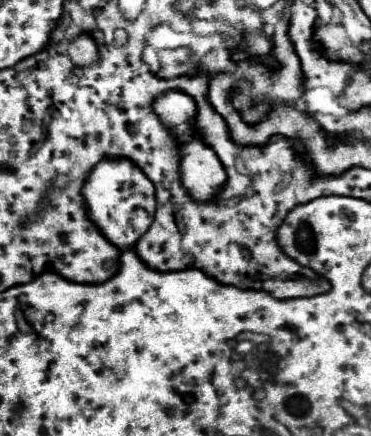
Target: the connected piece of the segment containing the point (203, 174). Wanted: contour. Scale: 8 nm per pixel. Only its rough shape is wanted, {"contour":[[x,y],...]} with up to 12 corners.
{"contour":[[167,91],[153,111],[179,147],[181,185],[207,203],[227,183],[213,147],[195,133],[197,103]]}

